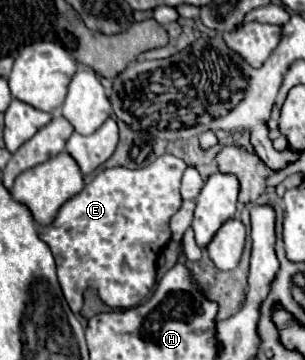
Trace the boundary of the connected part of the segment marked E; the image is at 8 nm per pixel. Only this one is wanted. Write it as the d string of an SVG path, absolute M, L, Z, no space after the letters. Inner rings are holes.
M161 155L143 169L103 169L85 189L63 203L51 225L39 227L39 237L51 247L63 295L73 313L81 311L83 291L95 289L111 309L137 307L157 279L157 255L169 243L169 221L181 207L181 175L185 161Z

